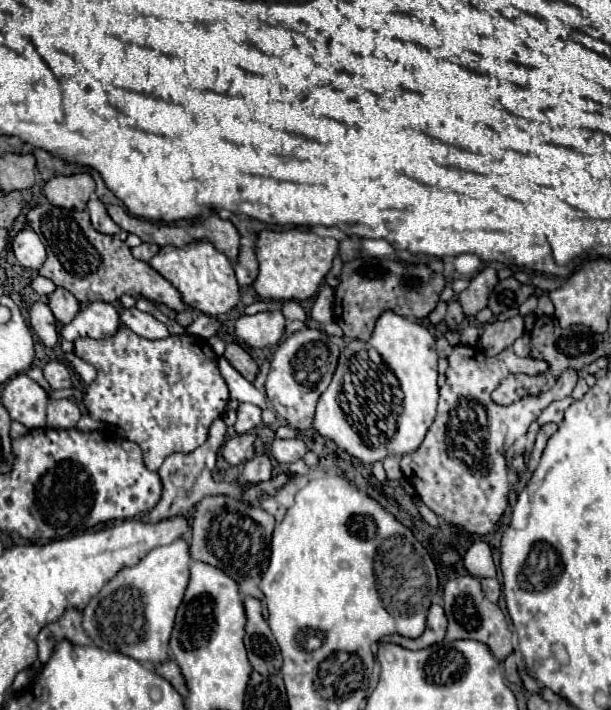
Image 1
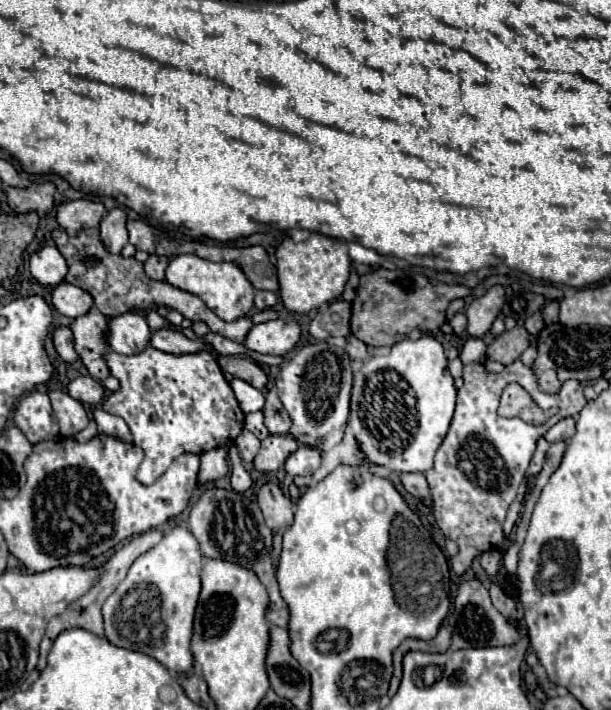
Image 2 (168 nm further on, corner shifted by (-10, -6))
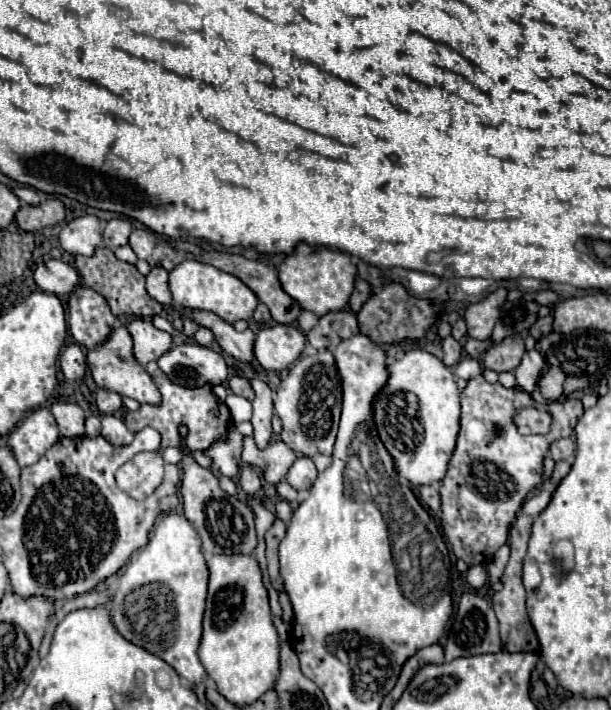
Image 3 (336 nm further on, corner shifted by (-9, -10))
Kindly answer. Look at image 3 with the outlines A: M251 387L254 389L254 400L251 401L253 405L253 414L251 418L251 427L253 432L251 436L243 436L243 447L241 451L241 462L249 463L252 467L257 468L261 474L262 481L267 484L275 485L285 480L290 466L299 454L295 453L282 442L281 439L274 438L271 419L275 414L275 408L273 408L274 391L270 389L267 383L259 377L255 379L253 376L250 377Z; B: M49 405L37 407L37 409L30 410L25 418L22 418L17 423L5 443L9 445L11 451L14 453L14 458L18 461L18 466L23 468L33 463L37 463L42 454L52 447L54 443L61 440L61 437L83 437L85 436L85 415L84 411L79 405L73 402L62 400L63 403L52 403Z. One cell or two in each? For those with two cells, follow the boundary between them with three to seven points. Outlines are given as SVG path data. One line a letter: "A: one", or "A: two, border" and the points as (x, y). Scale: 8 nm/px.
A: two, border (252, 435), (253, 441), (260, 448), (266, 446), (274, 438)
B: two, border (49, 405), (48, 407), (58, 427), (60, 437)

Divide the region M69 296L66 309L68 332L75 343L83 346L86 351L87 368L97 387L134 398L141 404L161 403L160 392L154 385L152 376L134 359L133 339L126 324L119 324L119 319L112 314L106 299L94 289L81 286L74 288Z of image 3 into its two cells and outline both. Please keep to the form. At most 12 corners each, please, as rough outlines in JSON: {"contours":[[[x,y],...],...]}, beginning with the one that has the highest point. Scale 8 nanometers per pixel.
{"contours":[[[77,286],[69,296],[67,328],[85,351],[118,326],[106,299]],[[118,324],[101,346],[87,350],[97,387],[161,403],[133,339]]]}

